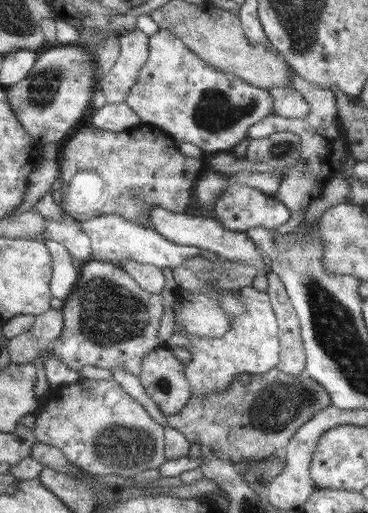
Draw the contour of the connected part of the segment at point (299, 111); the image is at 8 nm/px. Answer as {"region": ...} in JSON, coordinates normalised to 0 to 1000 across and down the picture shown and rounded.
{"region":[[[750,168],[726,173],[739,189],[739,216],[761,230],[810,232],[837,226],[837,197],[793,168]]]}

